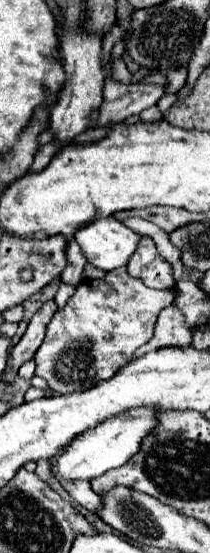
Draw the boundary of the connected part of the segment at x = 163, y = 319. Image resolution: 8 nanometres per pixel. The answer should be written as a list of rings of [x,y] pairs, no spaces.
[[[167,307],[159,313],[153,339],[143,347],[139,347],[139,351],[135,351],[135,357],[141,357],[161,347],[189,347],[189,345],[191,345],[191,329],[185,327],[181,311],[177,307]]]

